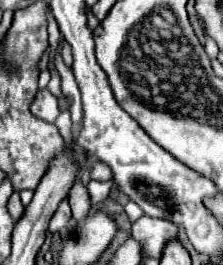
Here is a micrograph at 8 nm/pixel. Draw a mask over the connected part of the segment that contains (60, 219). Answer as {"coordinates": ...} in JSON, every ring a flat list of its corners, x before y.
{"coordinates":[[66,198,60,203,60,206,58,206,56,214,50,218,50,226,48,226,48,230,50,230,50,232,60,232,62,228,66,228,66,226,68,226,71,216,72,214,68,198]]}

